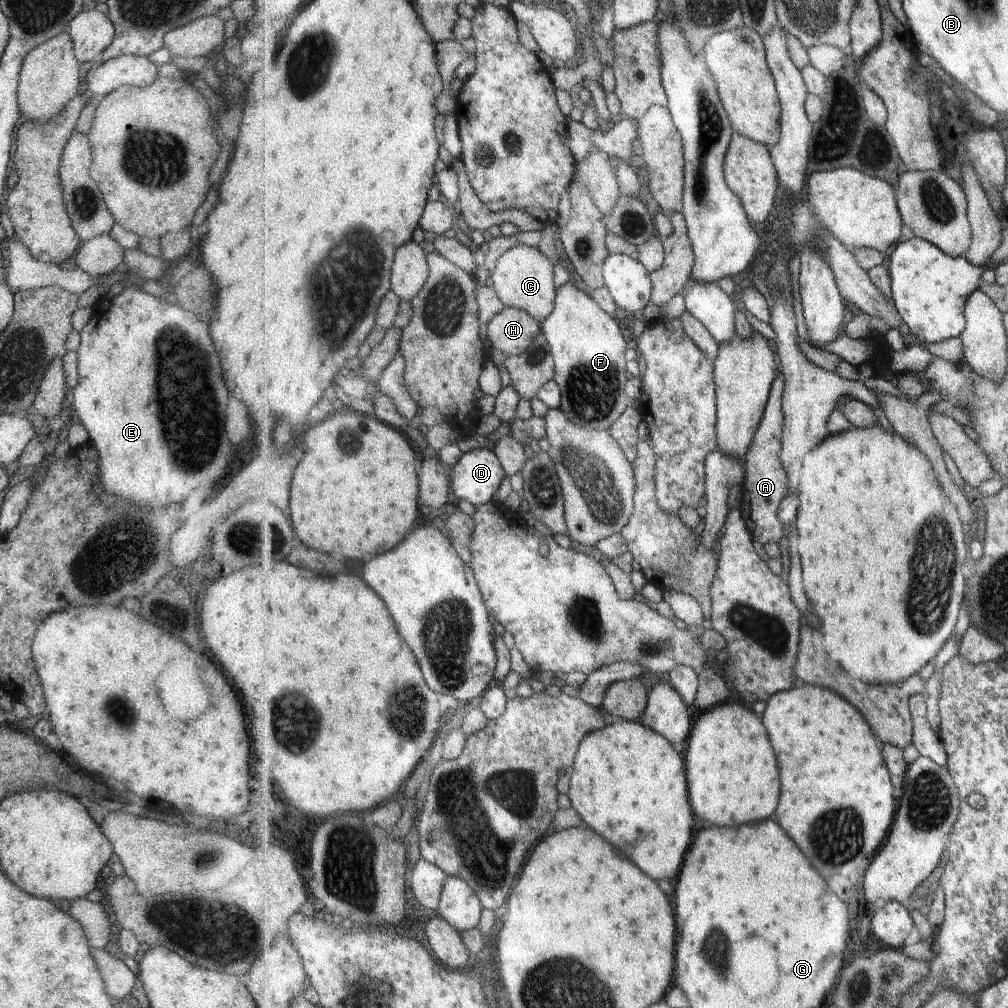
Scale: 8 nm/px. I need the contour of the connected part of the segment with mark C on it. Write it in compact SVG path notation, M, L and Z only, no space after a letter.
M519 244L505 251L496 261L490 272L492 287L497 291L503 306L523 309L542 323L556 305L558 289L555 286L553 265L538 247Z

